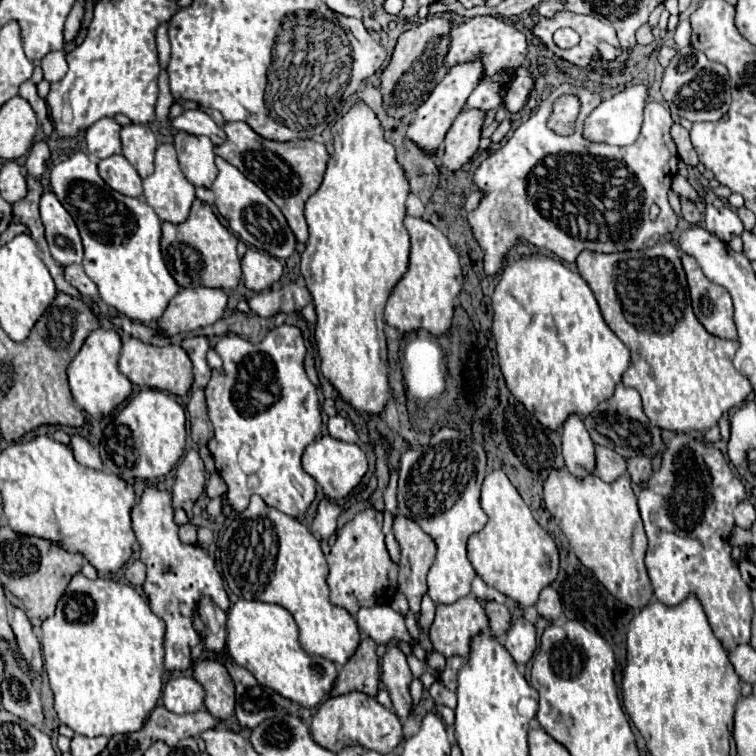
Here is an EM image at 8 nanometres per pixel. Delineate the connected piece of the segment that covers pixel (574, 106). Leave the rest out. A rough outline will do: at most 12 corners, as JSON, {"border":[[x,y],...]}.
{"border":[[574,96],[554,102],[550,128],[570,134],[580,102]]}

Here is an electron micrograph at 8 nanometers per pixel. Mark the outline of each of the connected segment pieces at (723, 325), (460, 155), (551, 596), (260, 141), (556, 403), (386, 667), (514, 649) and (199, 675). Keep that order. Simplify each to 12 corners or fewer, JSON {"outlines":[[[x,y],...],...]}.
{"outlines":[[[682,254],[696,318],[736,340],[730,294]],[[462,110],[444,140],[442,168],[476,154],[484,112]],[[552,586],[544,588],[536,608],[548,622],[562,614],[562,602]],[[224,122],[214,152],[258,184],[308,240],[304,204],[322,184],[326,146],[272,142]],[[548,256],[502,270],[506,388],[552,432],[614,394],[628,348]],[[398,640],[386,644],[382,682],[396,714],[410,716],[412,674]],[[518,618],[504,648],[518,666],[536,650],[534,624]],[[220,660],[194,664],[216,720],[234,714],[234,682]]]}

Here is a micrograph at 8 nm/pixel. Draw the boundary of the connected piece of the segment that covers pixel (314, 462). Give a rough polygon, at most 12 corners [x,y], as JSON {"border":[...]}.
{"border":[[332,436],[306,448],[302,468],[342,500],[368,470],[364,452]]}

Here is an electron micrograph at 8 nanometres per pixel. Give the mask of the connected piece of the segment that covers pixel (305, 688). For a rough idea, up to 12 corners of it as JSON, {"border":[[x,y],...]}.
{"border":[[278,604],[230,608],[232,660],[258,684],[318,706],[334,662],[302,650]]}

